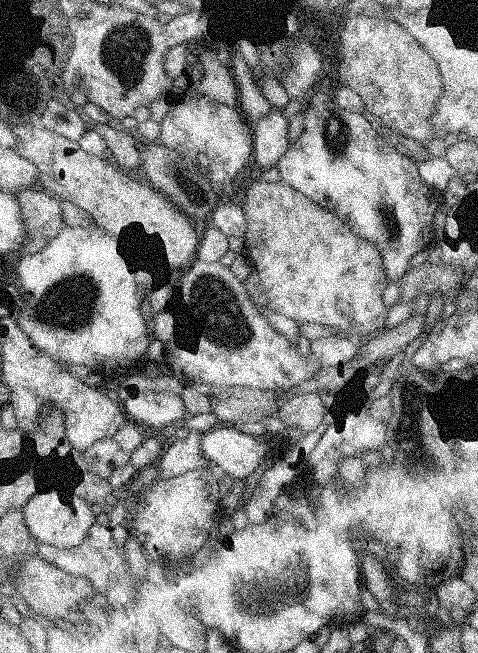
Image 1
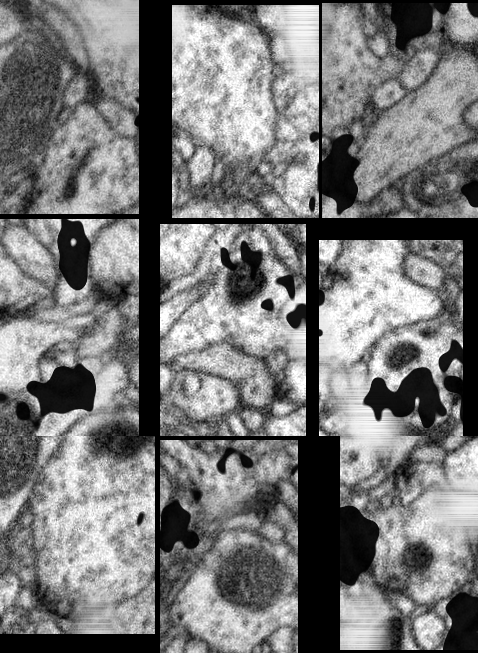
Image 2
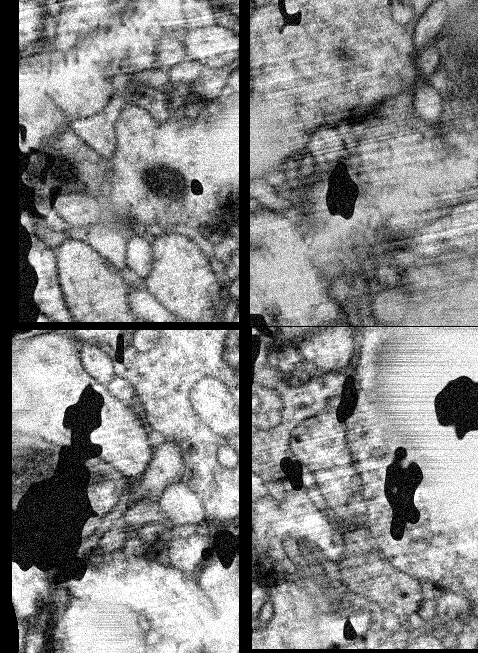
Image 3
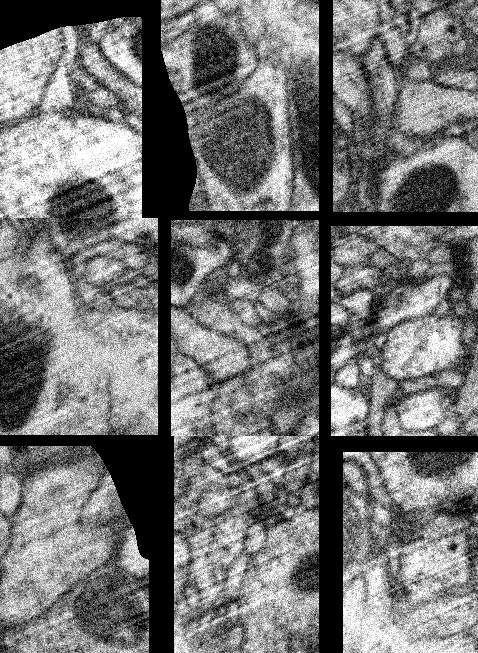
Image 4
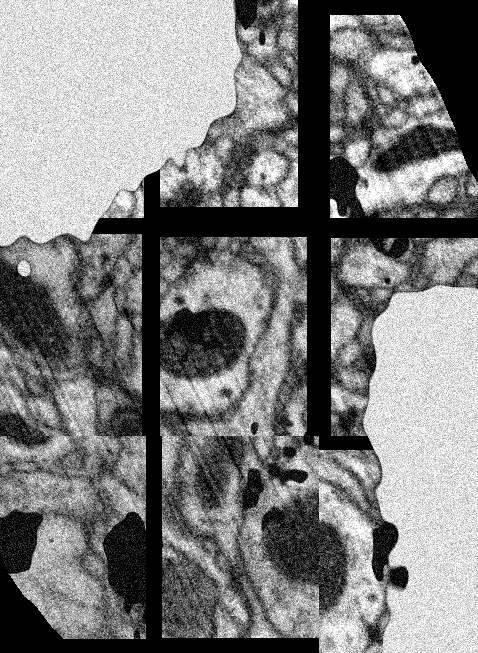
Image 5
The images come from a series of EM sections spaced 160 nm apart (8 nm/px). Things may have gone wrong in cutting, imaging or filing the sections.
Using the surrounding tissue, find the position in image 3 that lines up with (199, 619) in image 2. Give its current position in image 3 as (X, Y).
(318, 563)

